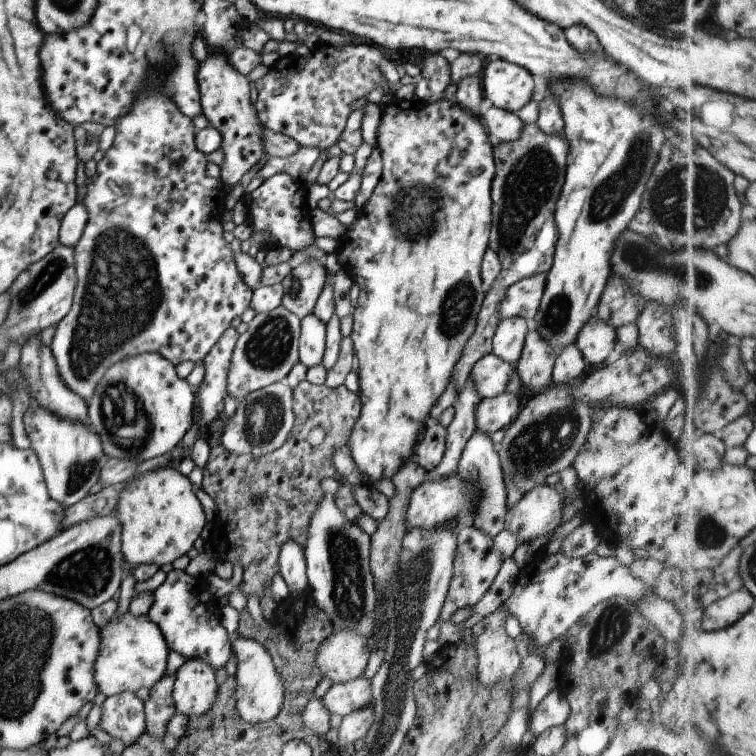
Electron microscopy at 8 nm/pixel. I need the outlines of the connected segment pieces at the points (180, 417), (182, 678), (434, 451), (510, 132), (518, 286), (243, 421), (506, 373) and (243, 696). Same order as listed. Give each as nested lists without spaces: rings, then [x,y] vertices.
[[[138,353],[112,364],[104,380],[98,382],[92,404],[88,408],[90,430],[102,440],[104,454],[116,458],[144,462],[173,452],[194,424],[194,392],[186,379],[176,374],[175,364],[158,353]]]
[[[187,659],[177,670],[173,686],[173,703],[178,713],[184,716],[197,717],[208,712],[216,702],[220,686],[216,682],[216,670],[202,659]]]
[[[431,422],[427,425],[422,442],[415,447],[414,458],[424,468],[430,472],[441,462],[446,452],[447,428],[440,423]]]
[[[496,107],[490,108],[483,114],[481,120],[494,142],[516,142],[524,128],[516,113]]]
[[[538,273],[510,286],[498,308],[500,320],[517,316],[525,318],[531,324],[540,308],[539,303],[546,288],[546,276],[547,273]]]
[[[286,379],[255,390],[238,402],[234,416],[227,420],[220,445],[236,456],[262,458],[278,450],[286,442],[288,434],[295,422],[293,409],[293,390]]]
[[[493,352],[482,356],[474,368],[470,370],[470,378],[474,380],[476,392],[481,399],[492,398],[506,393],[506,386],[510,376],[514,374],[515,367],[498,358]]]
[[[238,634],[231,643],[232,653],[237,659],[235,697],[240,718],[248,724],[268,722],[272,718],[276,718],[283,705],[284,686],[271,654],[260,642],[244,638],[242,634]]]

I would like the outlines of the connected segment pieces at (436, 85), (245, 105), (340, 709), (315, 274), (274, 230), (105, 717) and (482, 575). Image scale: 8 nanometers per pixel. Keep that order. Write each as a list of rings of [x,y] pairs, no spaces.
[[[439,53],[428,56],[421,69],[421,80],[415,87],[413,98],[432,104],[447,96],[451,83],[450,62]]]
[[[211,52],[198,68],[198,88],[202,114],[208,119],[209,125],[222,135],[220,149],[224,152],[224,160],[220,165],[219,180],[227,186],[236,186],[242,176],[267,155],[262,146],[263,125],[258,118],[256,105],[250,99],[250,82],[247,76],[242,76],[228,62],[227,56]]]
[[[363,677],[343,683],[333,683],[321,698],[324,708],[330,712],[331,716],[341,717],[366,708],[373,700],[371,684],[370,678]]]
[[[316,259],[302,262],[297,267],[292,268],[292,272],[284,277],[281,282],[284,287],[282,305],[284,305],[290,312],[293,312],[299,319],[308,316],[308,314],[312,314],[326,279],[327,272],[321,262]]]
[[[275,174],[268,178],[268,180],[263,180],[263,183],[251,192],[250,198],[252,198],[252,202],[250,202],[247,210],[252,234],[249,240],[252,243],[259,244],[260,249],[267,250],[268,248],[282,246],[289,248],[294,253],[300,252],[300,250],[304,250],[304,248],[308,248],[308,246],[314,244],[316,237],[314,236],[314,232],[312,232],[308,204],[306,204],[306,189],[303,182],[296,182],[288,174]]]
[[[132,691],[121,692],[120,694],[108,696],[101,704],[102,720],[100,728],[110,734],[116,740],[122,740],[125,746],[132,745],[137,738],[146,731],[145,728],[145,706],[143,700],[138,698],[137,693]]]
[[[464,526],[458,533],[457,542],[458,546],[453,562],[453,577],[439,616],[441,623],[450,621],[456,610],[472,608],[486,594],[503,562],[500,553],[494,548],[493,538],[490,538],[482,530],[474,529],[472,526]]]

